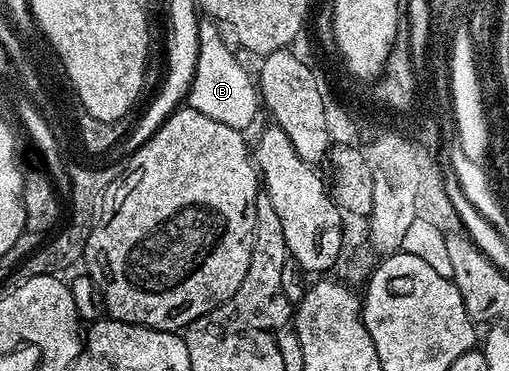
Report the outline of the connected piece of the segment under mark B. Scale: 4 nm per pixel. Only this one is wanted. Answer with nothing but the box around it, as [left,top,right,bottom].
[191,16,262,131]

